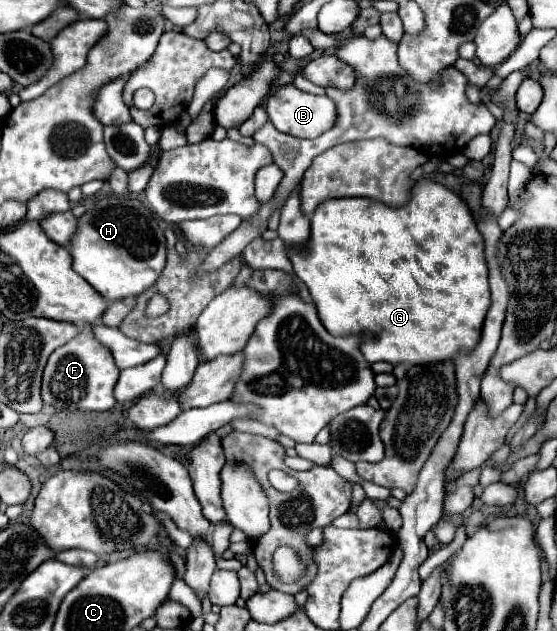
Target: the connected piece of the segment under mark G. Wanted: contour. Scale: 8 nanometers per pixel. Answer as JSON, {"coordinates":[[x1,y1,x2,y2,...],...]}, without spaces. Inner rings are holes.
{"coordinates":[[426,178,418,180,412,186,406,204,402,204,402,206,388,206,384,202,374,202,370,198,330,198,330,200,324,200,310,214,310,238,308,238,308,242,304,246,296,246,296,248,286,246,286,254,292,262,294,274,310,290,310,296,316,302,320,320,330,334,348,336,348,334,358,334,360,330,372,330,378,334,378,340,368,340,362,344,362,354,366,356,368,362,380,362,380,360,386,360,390,364,442,362,448,358,456,358,456,354,460,350,464,350,464,352,472,350,480,338,482,322,484,322,484,316,490,308,490,286,488,286,488,266,484,260,484,240,474,224,474,218,472,218,468,204,458,194,454,194,452,190,444,188,438,182,432,182]]}

